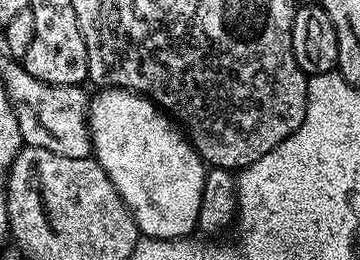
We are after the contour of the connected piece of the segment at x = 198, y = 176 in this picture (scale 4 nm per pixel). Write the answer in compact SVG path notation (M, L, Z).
M104 89L90 103L90 126L94 158L106 169L122 201L132 211L136 228L149 239L183 239L197 230L202 205L206 164L192 144L179 130L172 128L173 120L151 99L118 89Z

